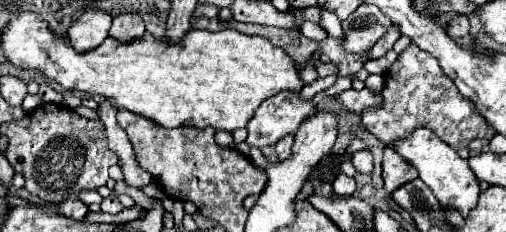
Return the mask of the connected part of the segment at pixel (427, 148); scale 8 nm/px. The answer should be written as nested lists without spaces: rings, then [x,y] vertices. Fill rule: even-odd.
[[[418,128],[414,134],[410,134],[406,140],[394,142],[394,148],[398,154],[402,154],[420,174],[420,180],[432,190],[432,194],[438,198],[438,202],[450,210],[458,210],[460,214],[468,214],[468,204],[478,202],[478,178],[468,166],[468,160],[460,158],[450,144],[442,142],[432,130]]]

